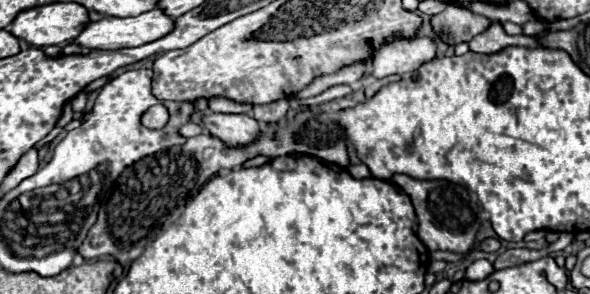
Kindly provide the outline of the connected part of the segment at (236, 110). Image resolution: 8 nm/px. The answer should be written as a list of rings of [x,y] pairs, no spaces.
[[[210,98],[208,106],[212,112],[220,112],[220,114],[250,114],[252,112],[250,104],[240,104],[226,98]]]

